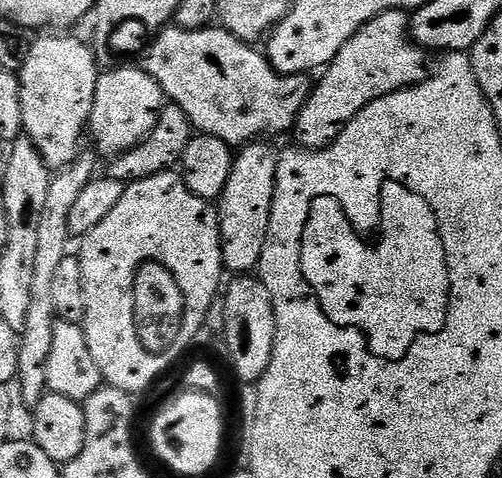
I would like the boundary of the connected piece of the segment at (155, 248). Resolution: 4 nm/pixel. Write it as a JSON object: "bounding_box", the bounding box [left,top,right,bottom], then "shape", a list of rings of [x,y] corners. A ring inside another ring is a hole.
{"bounding_box":[76,170,224,393],"shape":[[[177,170],[162,171],[144,181],[129,184],[116,209],[112,209],[112,213],[108,213],[108,217],[104,217],[96,229],[81,236],[80,243],[82,248],[76,251],[82,261],[84,277],[84,317],[80,326],[86,335],[88,349],[96,365],[100,365],[100,373],[109,386],[139,393],[145,387],[152,386],[154,378],[160,373],[169,372],[171,367],[166,364],[166,359],[146,359],[146,355],[142,355],[142,363],[134,359],[134,367],[130,367],[130,267],[134,267],[138,259],[150,259],[150,255],[174,267],[174,275],[178,275],[178,283],[182,283],[182,291],[186,291],[186,303],[190,303],[190,315],[186,315],[186,331],[182,331],[182,339],[193,344],[224,283],[221,229],[215,204],[196,197]]]}

